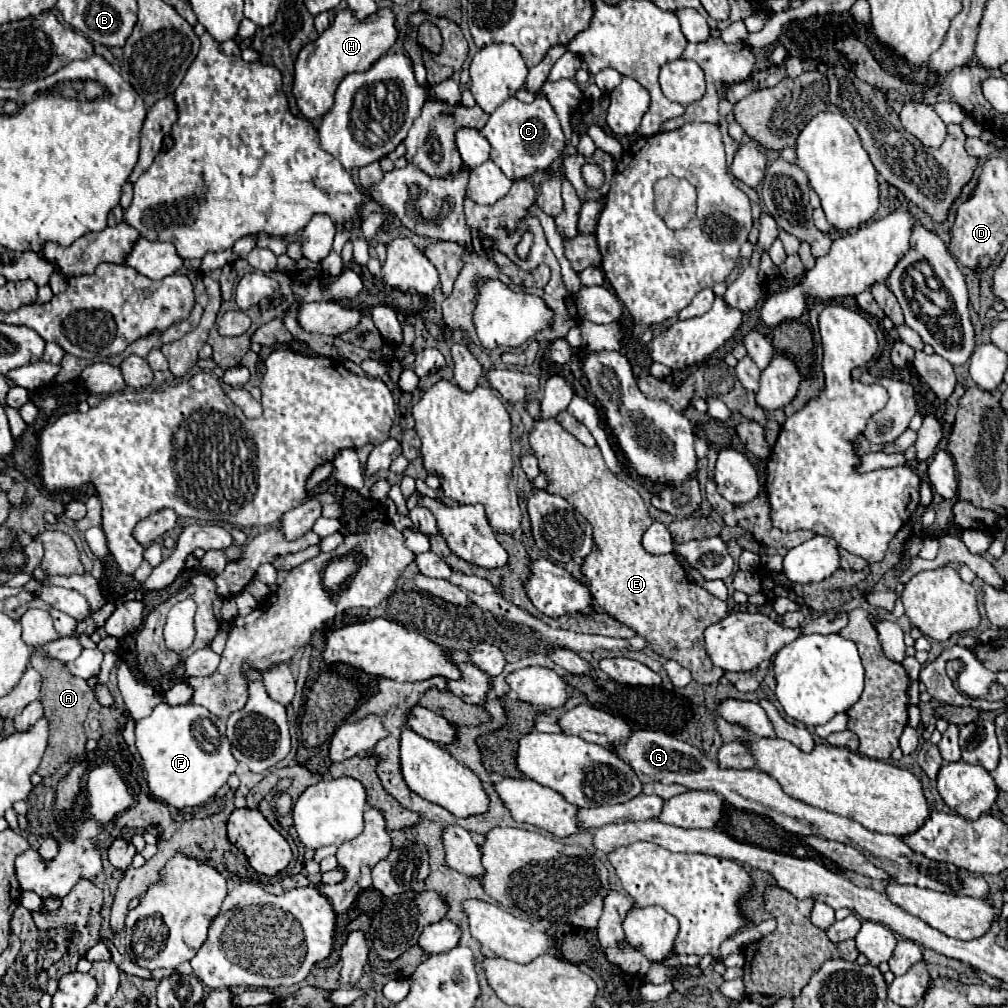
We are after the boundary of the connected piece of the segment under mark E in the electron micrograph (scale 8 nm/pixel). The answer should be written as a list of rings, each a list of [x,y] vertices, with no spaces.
[[[535,398],[525,402],[525,410],[535,422],[535,428],[529,430],[529,444],[547,476],[545,490],[565,498],[593,526],[593,550],[583,558],[581,574],[593,590],[595,604],[645,638],[651,652],[685,666],[695,682],[717,682],[723,670],[713,666],[703,644],[703,632],[725,618],[727,604],[693,584],[673,554],[653,556],[641,546],[643,532],[653,520],[639,492],[607,468],[599,446],[583,446],[555,418],[541,418],[539,408]]]

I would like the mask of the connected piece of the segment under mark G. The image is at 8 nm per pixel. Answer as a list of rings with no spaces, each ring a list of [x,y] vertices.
[[[635,730],[625,746],[617,748],[615,754],[623,758],[627,764],[633,766],[639,780],[643,784],[647,782],[663,782],[663,784],[681,784],[691,790],[711,790],[721,794],[731,806],[755,814],[769,816],[773,822],[783,826],[785,830],[797,834],[797,836],[819,836],[825,840],[841,842],[847,846],[853,846],[869,858],[875,866],[881,866],[895,882],[899,884],[913,884],[919,888],[929,888],[937,892],[949,892],[959,896],[977,896],[977,898],[989,898],[989,886],[981,876],[973,876],[967,870],[961,870],[949,862],[933,862],[925,858],[923,854],[917,854],[901,842],[901,838],[891,834],[879,834],[863,828],[859,822],[825,812],[821,808],[809,806],[801,800],[791,798],[781,790],[781,784],[775,778],[769,778],[763,770],[721,770],[715,760],[709,760],[705,752],[699,748],[681,742],[665,732],[653,732],[653,730]]]

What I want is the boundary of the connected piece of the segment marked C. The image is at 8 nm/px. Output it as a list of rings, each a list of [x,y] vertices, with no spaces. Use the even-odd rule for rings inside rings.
[[[539,94],[531,104],[511,96],[491,114],[489,122],[481,128],[481,134],[491,144],[491,160],[509,180],[529,178],[535,172],[547,170],[551,162],[565,150],[565,134],[561,130],[559,118],[543,94]]]

